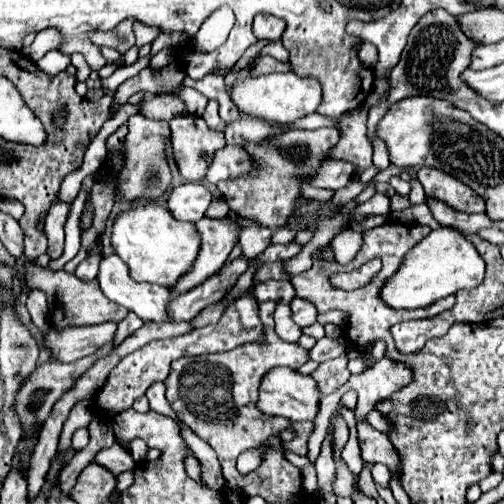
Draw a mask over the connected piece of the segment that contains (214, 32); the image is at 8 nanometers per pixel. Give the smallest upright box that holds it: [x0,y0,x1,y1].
[194,6,234,52]

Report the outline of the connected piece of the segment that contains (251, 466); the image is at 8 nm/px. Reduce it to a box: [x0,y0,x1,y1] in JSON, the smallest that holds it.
[238,450,260,474]

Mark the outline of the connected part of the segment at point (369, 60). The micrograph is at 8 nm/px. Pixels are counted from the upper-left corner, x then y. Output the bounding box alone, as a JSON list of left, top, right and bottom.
[358,42,378,68]

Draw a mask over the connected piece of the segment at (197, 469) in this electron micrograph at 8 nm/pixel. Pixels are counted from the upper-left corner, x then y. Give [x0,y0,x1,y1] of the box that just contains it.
[185,455,205,485]

